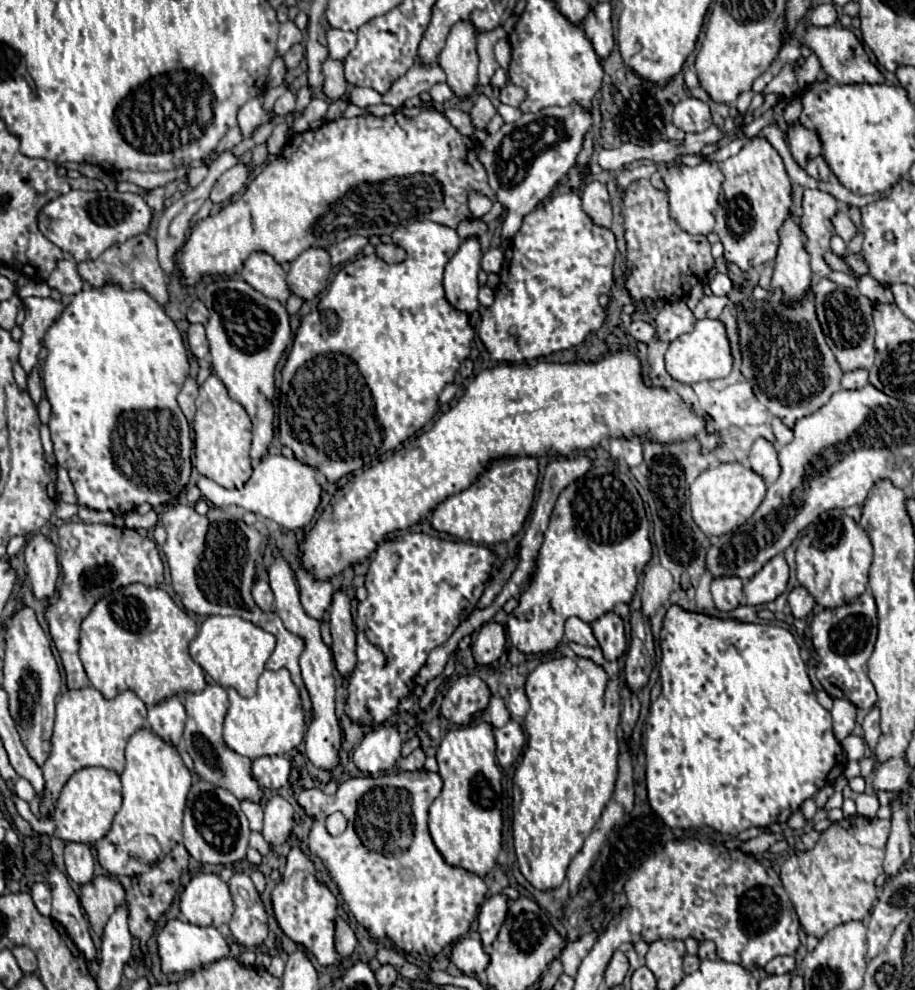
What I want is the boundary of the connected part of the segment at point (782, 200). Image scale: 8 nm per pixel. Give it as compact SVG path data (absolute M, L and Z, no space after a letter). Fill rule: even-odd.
M752 138L736 156L724 160L720 164L720 170L724 174L722 188L724 188L726 208L722 208L724 214L716 214L714 232L718 234L720 242L724 244L724 258L746 272L758 264L764 264L764 262L776 258L778 244L780 244L778 230L792 214L792 182L786 174L780 154L764 138Z

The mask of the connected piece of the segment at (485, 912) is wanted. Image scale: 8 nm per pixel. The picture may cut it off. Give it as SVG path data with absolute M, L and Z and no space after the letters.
M494 894L482 904L478 914L478 932L484 948L490 948L492 942L496 940L500 926L508 914L508 906L510 906L510 898L504 894Z

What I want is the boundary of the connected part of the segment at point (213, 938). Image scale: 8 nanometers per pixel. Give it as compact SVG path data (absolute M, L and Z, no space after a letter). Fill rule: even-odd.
M170 920L164 930L158 934L158 956L162 962L162 972L176 972L176 974L184 974L188 970L196 970L200 966L212 964L220 958L226 958L230 954L230 946L224 940L224 936L208 926L208 928L200 928L194 926L190 922L180 922L180 920Z

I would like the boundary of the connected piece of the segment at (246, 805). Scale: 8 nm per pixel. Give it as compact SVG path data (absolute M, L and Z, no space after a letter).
M248 800L242 802L242 812L246 814L248 822L250 822L250 830L254 832L260 832L262 830L262 806L260 804L252 804Z

